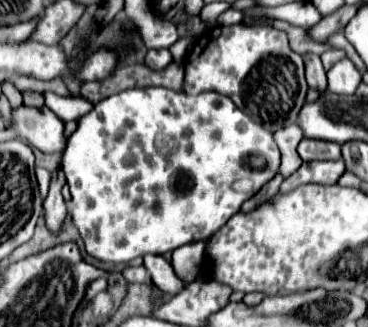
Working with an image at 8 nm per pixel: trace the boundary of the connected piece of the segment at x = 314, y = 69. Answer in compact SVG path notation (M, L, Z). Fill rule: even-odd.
M306 53L306 81L310 87L318 87L322 93L326 91L326 71L314 53Z

